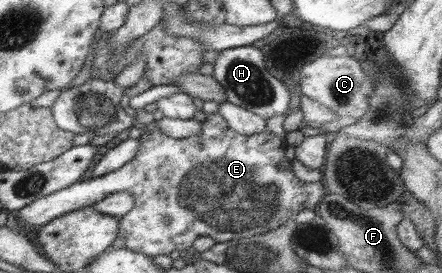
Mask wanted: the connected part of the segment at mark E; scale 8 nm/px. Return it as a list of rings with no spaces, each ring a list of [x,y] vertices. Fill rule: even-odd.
[[[207,113],[207,118],[201,121],[201,132],[191,137],[173,139],[154,129],[150,133],[141,133],[137,139],[139,146],[137,154],[121,168],[110,173],[93,177],[93,179],[78,180],[75,184],[59,189],[54,193],[39,197],[36,201],[17,210],[17,223],[23,227],[42,226],[44,223],[75,211],[83,209],[111,195],[111,193],[131,193],[133,206],[125,215],[117,219],[118,236],[124,237],[124,246],[137,253],[153,257],[154,255],[169,255],[176,249],[189,249],[191,243],[199,235],[208,235],[217,243],[237,239],[244,229],[251,229],[251,235],[259,235],[270,229],[277,228],[284,221],[293,219],[303,209],[314,209],[325,195],[324,185],[320,182],[303,183],[291,170],[290,161],[285,157],[285,140],[268,131],[253,135],[241,135],[229,129],[226,121],[217,113]]]

